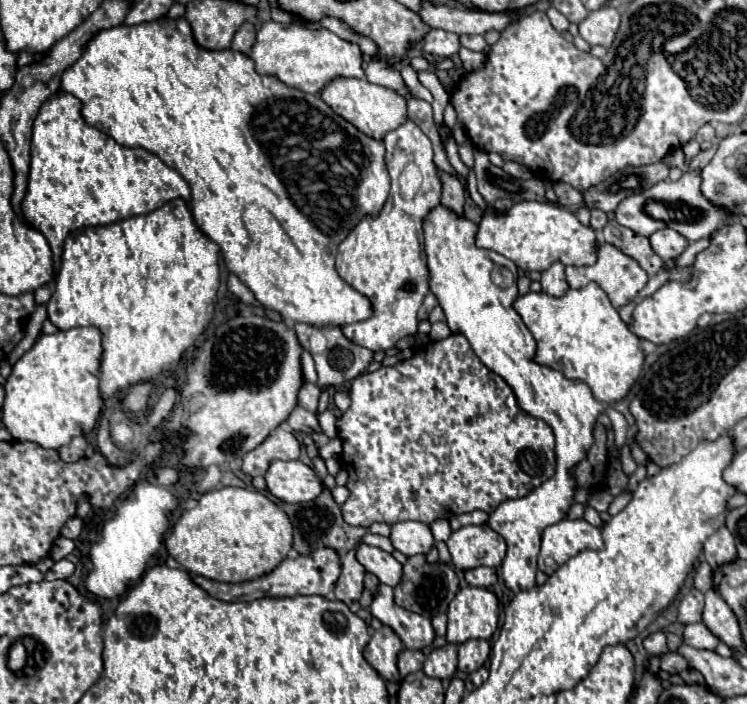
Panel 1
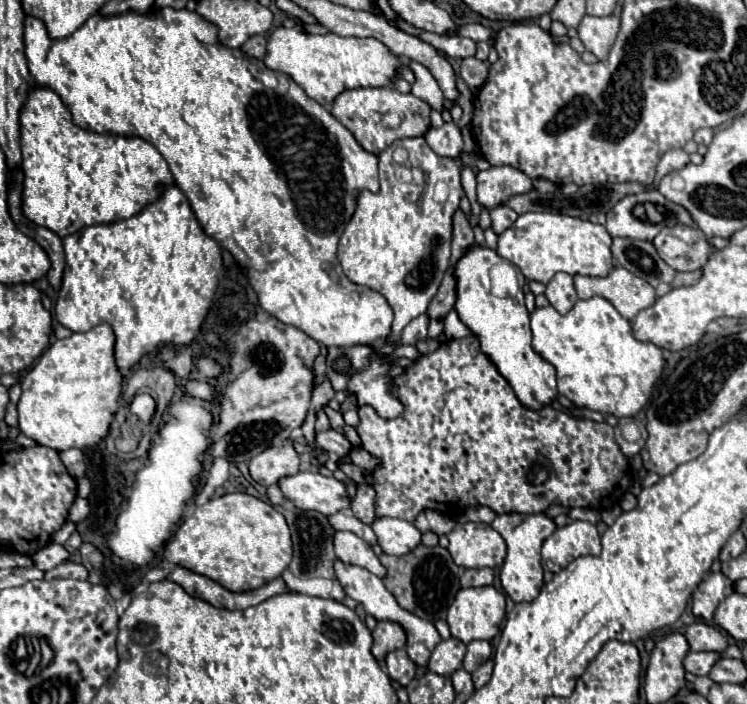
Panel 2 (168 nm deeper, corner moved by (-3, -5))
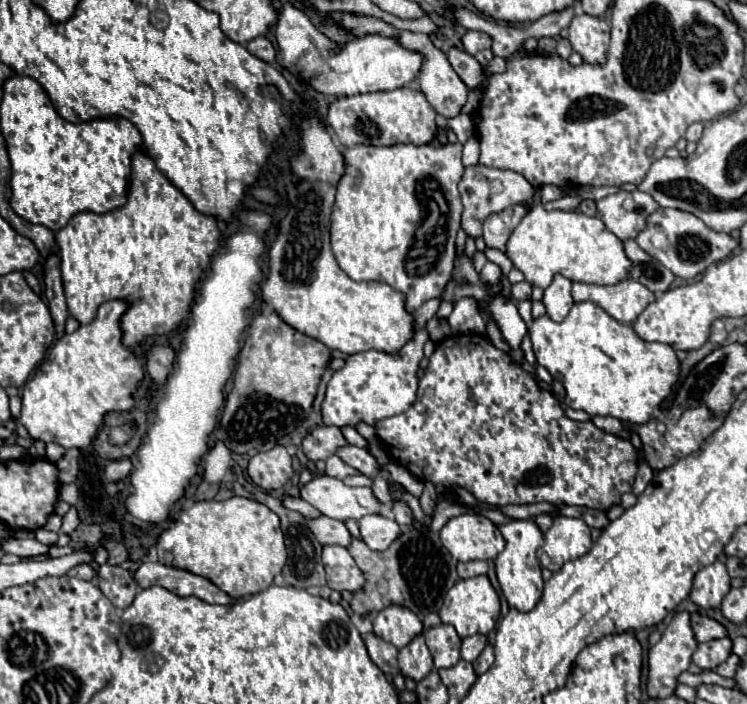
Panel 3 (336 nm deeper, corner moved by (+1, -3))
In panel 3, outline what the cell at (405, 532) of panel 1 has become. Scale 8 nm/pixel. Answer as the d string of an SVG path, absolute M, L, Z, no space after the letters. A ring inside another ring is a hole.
M363 516L359 520L359 532L361 540L371 550L387 550L389 544L401 534L401 528L395 520L387 520L383 516Z

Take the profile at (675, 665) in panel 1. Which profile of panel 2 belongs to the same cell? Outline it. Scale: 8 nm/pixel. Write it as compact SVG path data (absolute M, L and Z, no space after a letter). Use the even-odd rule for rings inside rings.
M689 652L683 660L683 668L685 668L685 672L705 676L717 658L719 658L719 654L715 654L715 652Z

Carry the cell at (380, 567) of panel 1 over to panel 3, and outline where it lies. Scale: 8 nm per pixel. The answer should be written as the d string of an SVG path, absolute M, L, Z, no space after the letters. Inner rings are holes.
M319 516L319 518L309 518L307 520L309 530L315 534L315 538L321 544L339 544L339 546L349 546L351 534L347 532L345 524L327 516Z

